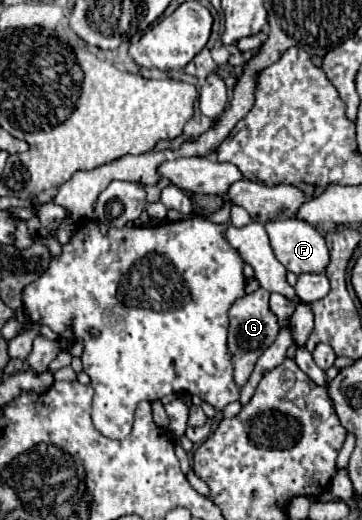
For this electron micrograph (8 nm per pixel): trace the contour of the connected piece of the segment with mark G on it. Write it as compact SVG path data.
M258 289L250 295L244 295L242 299L238 299L232 309L230 309L230 329L228 329L228 351L232 355L232 363L234 363L234 381L238 387L242 387L258 357L264 353L266 347L272 345L274 337L278 335L278 317L274 317L274 313L270 313L270 307L268 307L268 297L270 293L266 289Z

